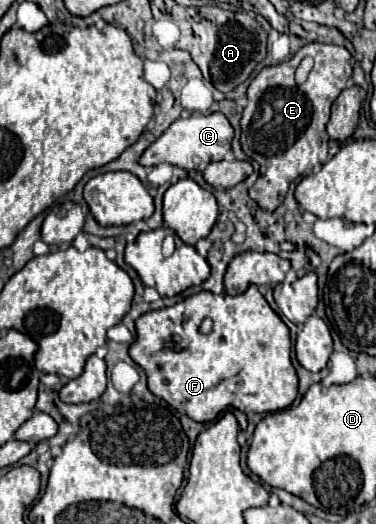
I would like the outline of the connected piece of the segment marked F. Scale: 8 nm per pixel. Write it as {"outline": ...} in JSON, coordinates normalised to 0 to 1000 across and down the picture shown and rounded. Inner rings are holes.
{"outline":[[[665,544],[649,559],[617,567],[617,563],[569,563],[569,559],[548,559],[548,555],[532,555],[521,563],[505,563],[495,567],[489,574],[457,582],[457,586],[436,586],[436,590],[420,590],[420,594],[394,594],[383,601],[372,601],[362,609],[362,647],[356,655],[346,658],[340,666],[351,689],[362,697],[372,697],[372,704],[388,712],[388,723],[394,723],[394,742],[436,761],[452,777],[463,781],[489,781],[495,792],[516,803],[532,803],[532,807],[548,807],[548,803],[569,803],[590,784],[601,781],[633,781],[644,788],[723,788],[723,784],[750,784],[761,777],[771,777],[771,769],[787,761],[787,750],[793,750],[793,719],[787,719],[787,708],[777,700],[777,689],[771,689],[771,632],[766,624],[755,620],[755,613],[723,594],[723,586],[707,578],[707,571],[697,567],[697,559],[686,555],[681,544]],[[559,605],[564,609],[564,632],[559,635],[537,635],[532,632],[532,620],[537,613]]]}

